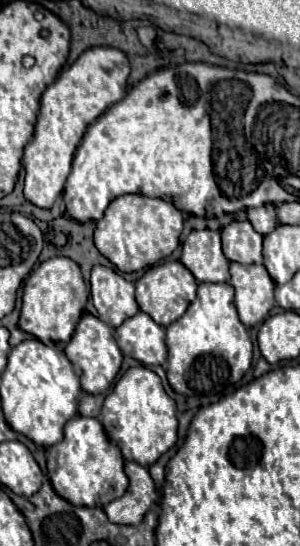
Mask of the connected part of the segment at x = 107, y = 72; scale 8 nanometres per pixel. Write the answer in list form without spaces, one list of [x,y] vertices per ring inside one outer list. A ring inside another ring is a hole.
[[[93,46],[85,50],[59,78],[47,86],[41,96],[41,110],[35,124],[33,140],[25,148],[25,198],[39,208],[51,208],[55,198],[63,192],[65,180],[71,170],[73,152],[79,146],[87,126],[101,116],[111,104],[125,96],[127,76],[131,72],[127,54],[109,48]]]

